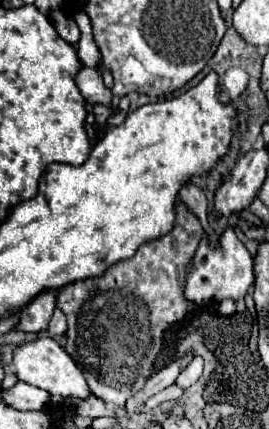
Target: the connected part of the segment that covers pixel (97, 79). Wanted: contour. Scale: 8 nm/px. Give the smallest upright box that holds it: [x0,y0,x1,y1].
[75,66,111,106]

